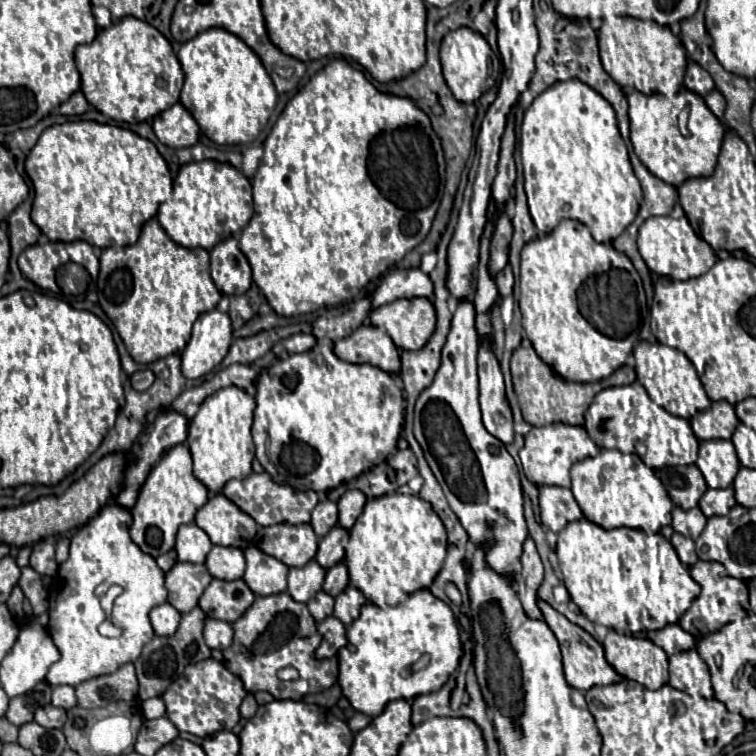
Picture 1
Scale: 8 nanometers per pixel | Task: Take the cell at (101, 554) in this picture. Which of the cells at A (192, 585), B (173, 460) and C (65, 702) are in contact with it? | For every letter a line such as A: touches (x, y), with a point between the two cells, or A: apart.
A: touches (165, 587)
B: touches (133, 540)
C: touches (62, 685)

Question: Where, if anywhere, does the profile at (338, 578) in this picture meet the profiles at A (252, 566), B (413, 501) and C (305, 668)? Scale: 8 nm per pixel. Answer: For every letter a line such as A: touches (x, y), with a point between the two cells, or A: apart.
A: apart
B: touches (347, 573)
C: apart

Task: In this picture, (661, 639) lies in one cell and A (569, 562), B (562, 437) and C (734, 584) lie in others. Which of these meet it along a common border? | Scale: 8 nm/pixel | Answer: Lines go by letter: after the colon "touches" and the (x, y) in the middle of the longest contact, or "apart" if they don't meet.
A: touches (664, 627)
B: apart
C: touches (686, 631)

